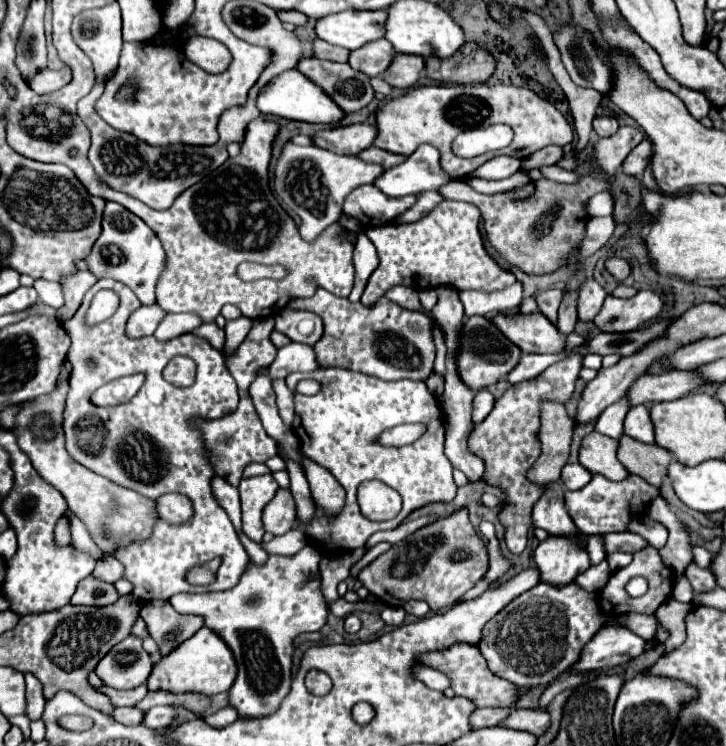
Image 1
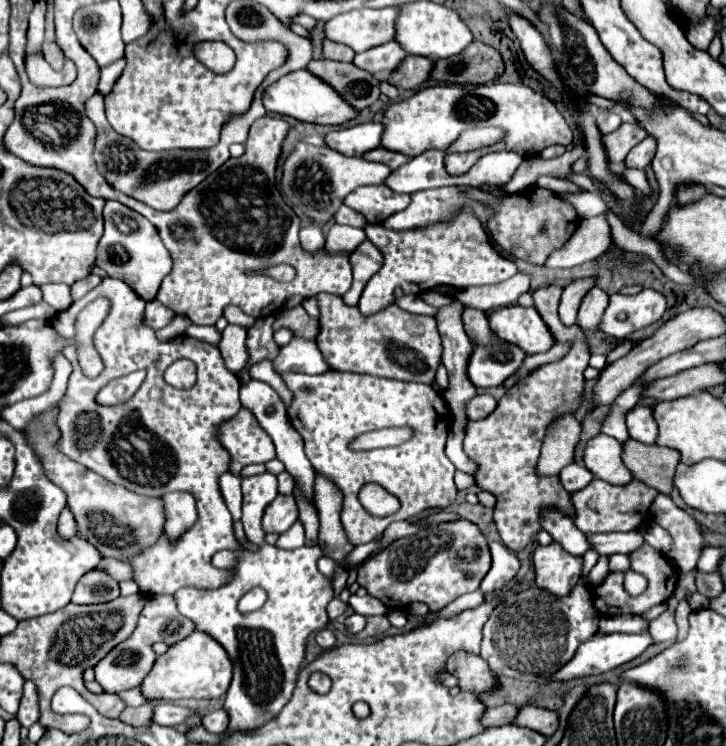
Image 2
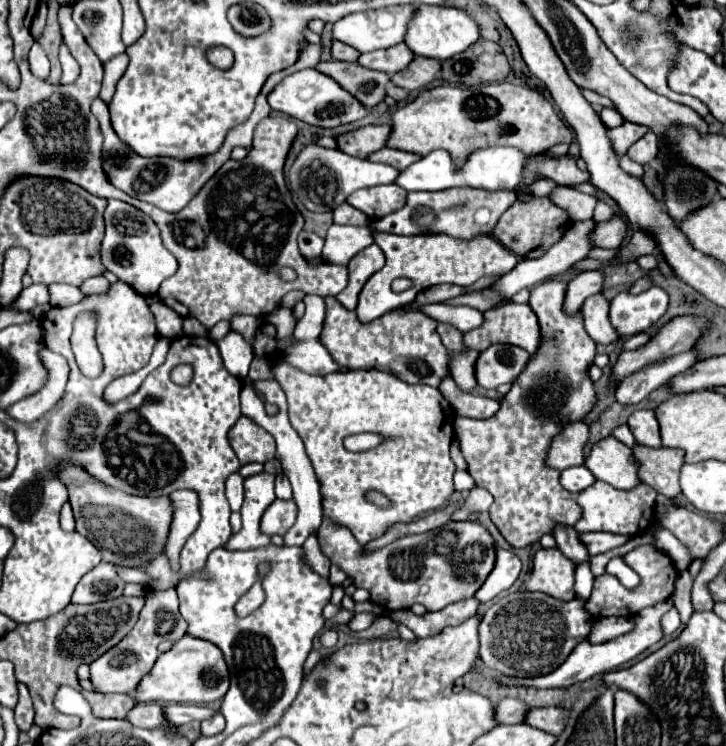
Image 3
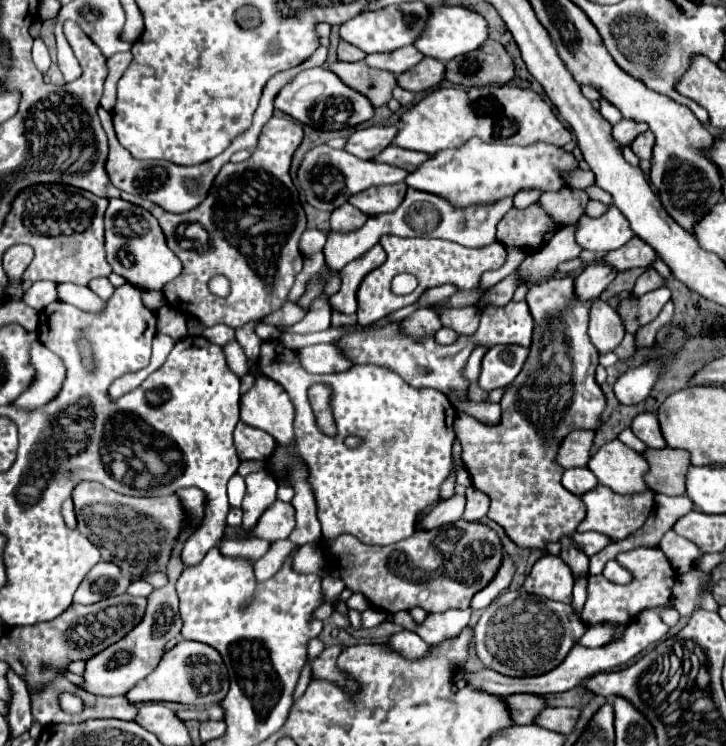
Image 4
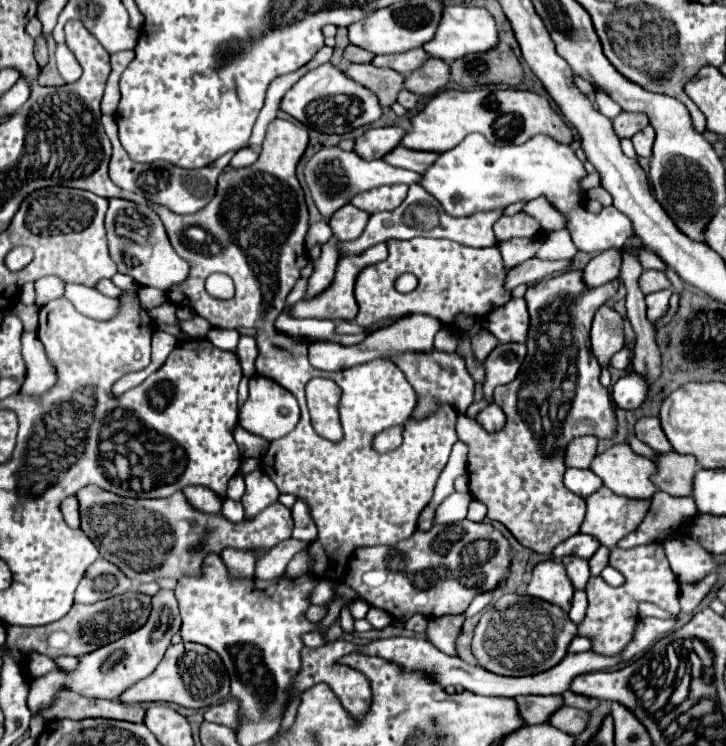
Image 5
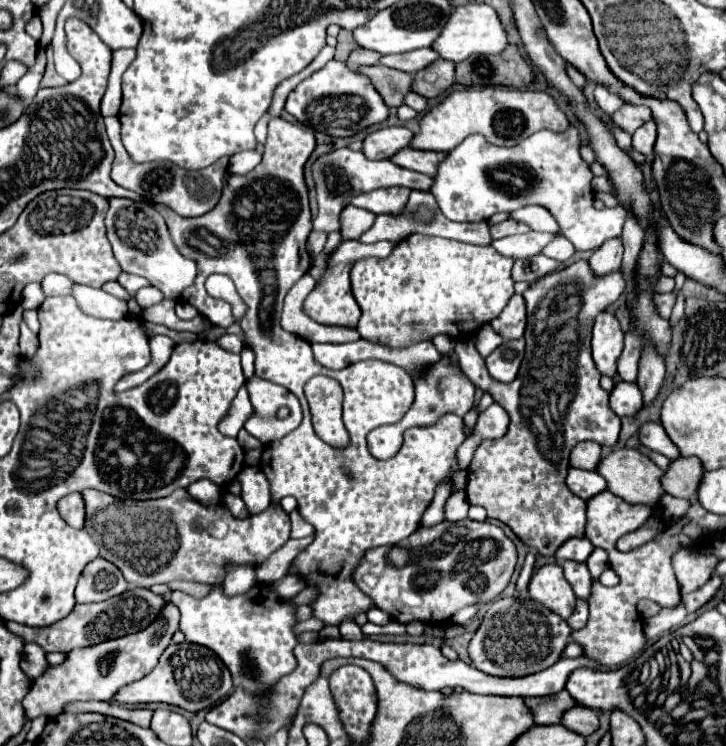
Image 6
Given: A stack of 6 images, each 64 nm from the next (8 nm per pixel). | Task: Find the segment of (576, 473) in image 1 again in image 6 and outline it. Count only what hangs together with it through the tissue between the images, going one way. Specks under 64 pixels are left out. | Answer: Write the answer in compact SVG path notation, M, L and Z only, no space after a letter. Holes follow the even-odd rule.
M570 468L566 484L582 500L590 500L592 496L606 490L606 480L598 472L588 472L588 470L578 470L578 468Z

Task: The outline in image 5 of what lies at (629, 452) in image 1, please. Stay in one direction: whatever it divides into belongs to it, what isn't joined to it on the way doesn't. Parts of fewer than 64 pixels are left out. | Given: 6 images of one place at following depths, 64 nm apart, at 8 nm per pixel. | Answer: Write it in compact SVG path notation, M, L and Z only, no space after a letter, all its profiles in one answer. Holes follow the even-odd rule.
M678 452L660 454L658 474L652 476L652 482L668 492L670 496L690 496L692 494L692 476L698 470L694 456L684 456Z

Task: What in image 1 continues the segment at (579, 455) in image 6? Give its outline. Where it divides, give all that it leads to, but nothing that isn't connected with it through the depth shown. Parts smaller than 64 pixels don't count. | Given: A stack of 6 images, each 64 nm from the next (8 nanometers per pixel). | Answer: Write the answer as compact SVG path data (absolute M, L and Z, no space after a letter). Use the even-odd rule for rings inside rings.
M546 402L542 406L542 428L540 428L542 454L528 472L528 478L532 482L548 484L560 478L560 470L570 456L574 426L576 426L574 418L566 414L566 408L562 404Z

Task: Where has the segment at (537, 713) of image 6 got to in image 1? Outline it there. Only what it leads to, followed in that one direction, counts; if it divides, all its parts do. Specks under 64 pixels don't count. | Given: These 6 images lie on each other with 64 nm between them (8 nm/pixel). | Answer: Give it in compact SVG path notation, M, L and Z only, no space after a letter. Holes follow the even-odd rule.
M478 708L470 716L470 724L474 728L498 726L508 714L510 714L510 708Z

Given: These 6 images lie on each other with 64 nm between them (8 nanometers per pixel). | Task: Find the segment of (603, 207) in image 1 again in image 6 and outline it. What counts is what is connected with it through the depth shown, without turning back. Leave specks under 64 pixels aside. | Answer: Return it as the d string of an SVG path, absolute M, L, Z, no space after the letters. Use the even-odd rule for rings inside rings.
M526 206L516 212L510 212L510 218L522 224L528 224L530 230L538 232L558 232L558 224L554 216L542 206Z

